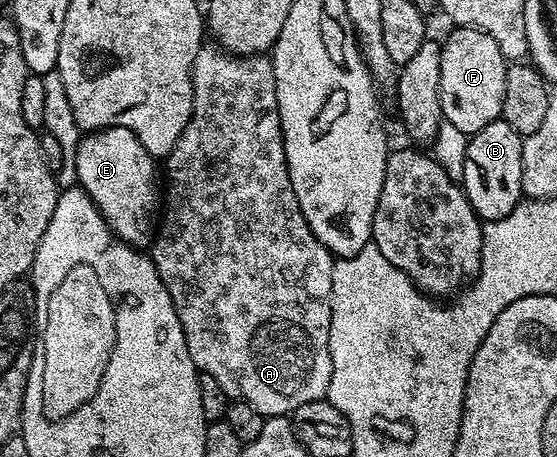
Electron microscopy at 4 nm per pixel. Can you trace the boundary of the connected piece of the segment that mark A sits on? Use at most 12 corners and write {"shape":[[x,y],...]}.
{"shape":[[203,45],[151,258],[198,372],[326,398],[268,54]]}

